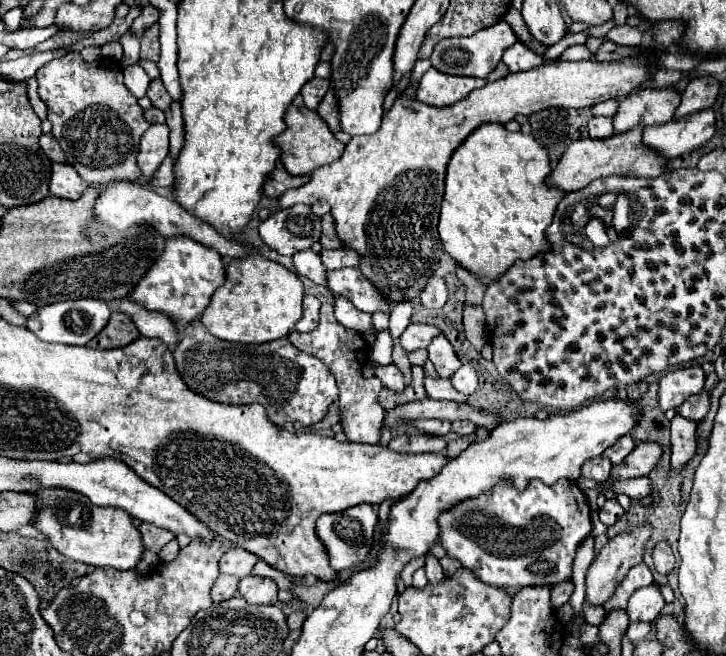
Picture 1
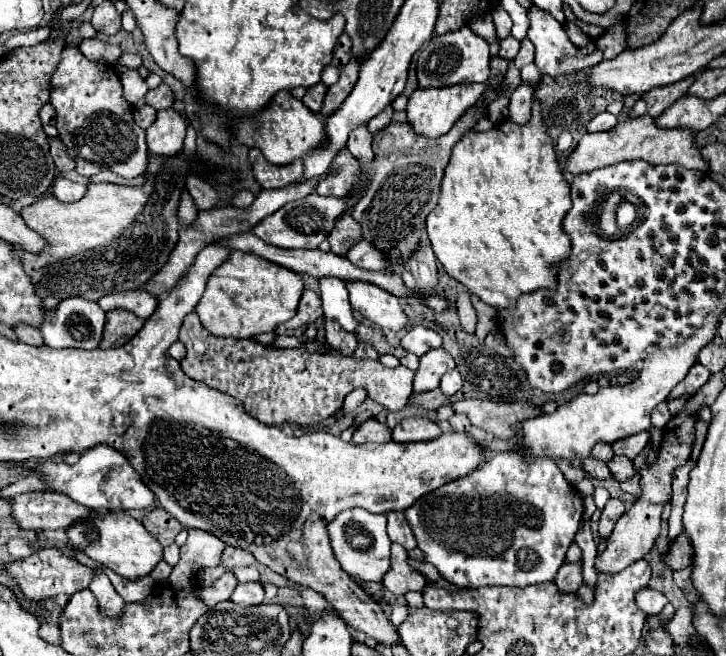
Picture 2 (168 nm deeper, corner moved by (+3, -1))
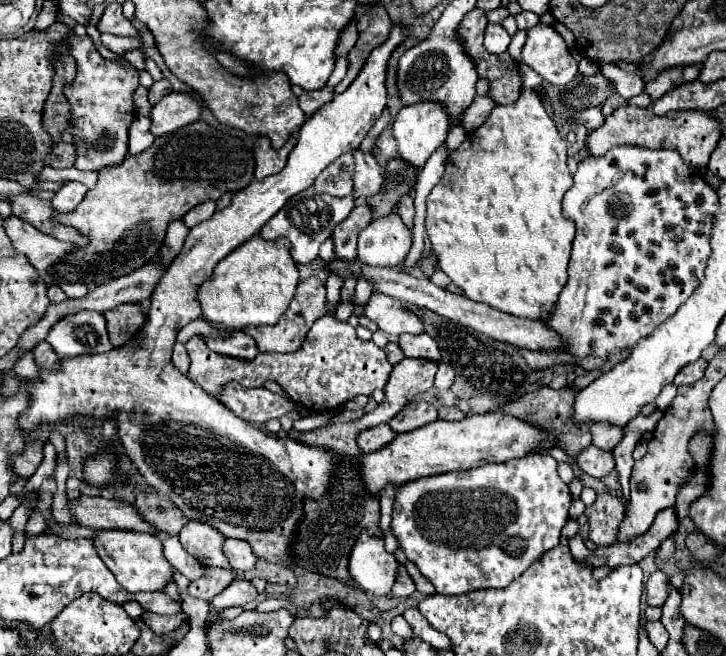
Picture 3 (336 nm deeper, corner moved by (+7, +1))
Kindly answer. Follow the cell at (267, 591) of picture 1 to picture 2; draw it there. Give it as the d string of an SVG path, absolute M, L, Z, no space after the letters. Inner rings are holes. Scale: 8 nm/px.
M249 582L249 584L237 584L231 600L239 606L257 606L263 604L265 590L259 582Z

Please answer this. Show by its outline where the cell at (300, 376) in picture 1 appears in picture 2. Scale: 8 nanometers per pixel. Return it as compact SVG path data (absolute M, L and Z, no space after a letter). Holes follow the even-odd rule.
M191 312L185 318L179 340L187 348L187 354L181 360L181 368L189 378L241 400L251 416L255 416L259 422L269 424L269 426L281 426L285 422L299 424L299 426L321 424L331 414L341 410L345 396L355 388L367 388L369 398L387 406L393 412L401 410L413 392L413 372L405 366L385 368L379 360L373 362L373 360L355 360L353 356L341 356L331 346L317 346L315 340L307 340L301 348L275 348L275 346L259 344L255 340L217 338L217 336L207 334L201 328L195 312Z

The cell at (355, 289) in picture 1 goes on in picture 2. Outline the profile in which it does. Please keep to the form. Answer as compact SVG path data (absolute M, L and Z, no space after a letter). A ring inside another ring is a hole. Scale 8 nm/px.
M345 282L345 286L353 310L357 310L363 318L387 330L399 330L407 324L407 316L395 294L387 294L387 290L371 286L371 282Z

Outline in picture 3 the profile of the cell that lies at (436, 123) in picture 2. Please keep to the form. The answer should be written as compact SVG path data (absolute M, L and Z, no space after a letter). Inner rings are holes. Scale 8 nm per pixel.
M419 102L401 108L393 120L393 136L397 142L399 158L403 158L407 164L415 168L423 168L425 160L445 142L449 126L449 116L443 110L443 106L439 106L439 102Z

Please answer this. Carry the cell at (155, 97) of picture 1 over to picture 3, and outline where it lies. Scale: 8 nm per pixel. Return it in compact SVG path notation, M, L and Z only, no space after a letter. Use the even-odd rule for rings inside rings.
M159 80L159 82L155 82L153 84L153 88L149 90L149 102L151 102L151 106L155 106L165 94L169 94L171 92L171 84L169 84L169 80Z

